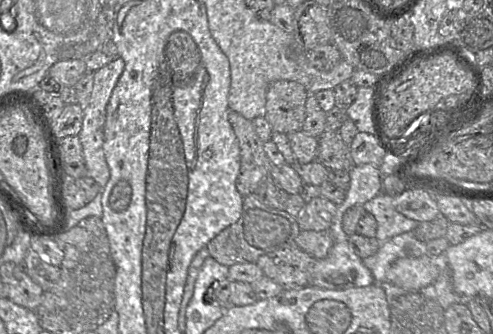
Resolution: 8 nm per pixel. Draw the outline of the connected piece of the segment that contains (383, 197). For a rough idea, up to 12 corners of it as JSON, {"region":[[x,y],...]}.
{"region":[[379,193],[363,204],[385,242],[419,224],[399,213],[393,197]]}

